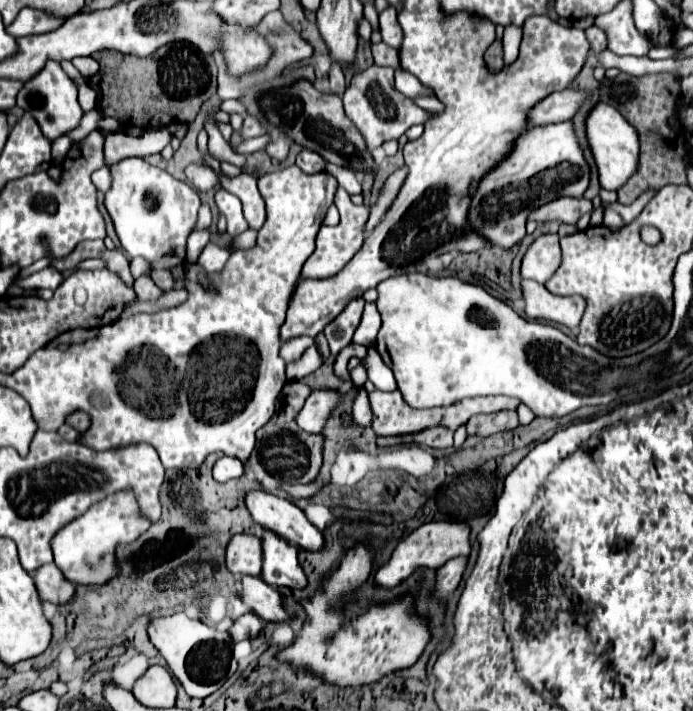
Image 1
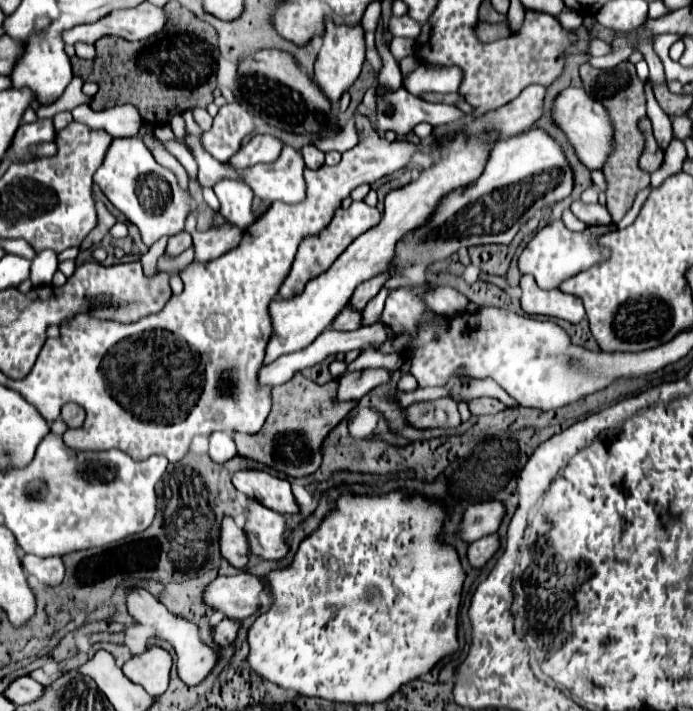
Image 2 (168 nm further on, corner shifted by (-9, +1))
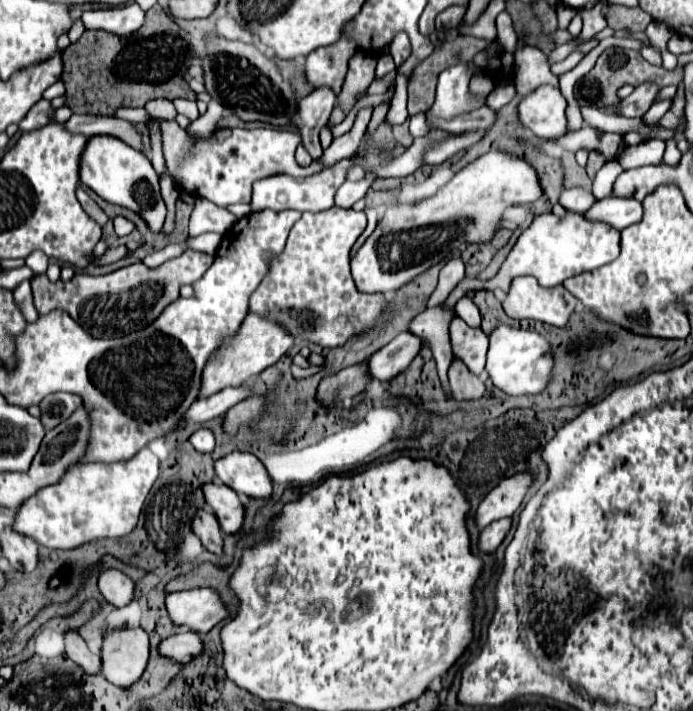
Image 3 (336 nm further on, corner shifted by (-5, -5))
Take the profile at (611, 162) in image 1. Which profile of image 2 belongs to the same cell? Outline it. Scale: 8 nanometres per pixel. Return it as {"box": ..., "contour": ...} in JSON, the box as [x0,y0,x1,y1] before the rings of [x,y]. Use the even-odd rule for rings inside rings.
{"box":[552,87,612,169],"contour":[[[568,87],[560,91],[554,99],[552,121],[564,133],[566,141],[572,145],[580,163],[584,163],[588,169],[602,169],[612,149],[612,125],[610,119],[606,117],[606,111],[602,111],[602,105],[598,105],[598,101],[588,97],[586,91],[582,89]]]}

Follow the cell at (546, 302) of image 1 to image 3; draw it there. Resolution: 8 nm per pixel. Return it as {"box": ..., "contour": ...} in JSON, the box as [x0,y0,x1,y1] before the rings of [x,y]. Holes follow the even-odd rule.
{"box":[504,277,578,327],"contour":[[[518,277],[512,281],[504,311],[512,319],[532,319],[548,325],[564,327],[576,311],[578,301],[562,287],[542,289],[534,277]]]}

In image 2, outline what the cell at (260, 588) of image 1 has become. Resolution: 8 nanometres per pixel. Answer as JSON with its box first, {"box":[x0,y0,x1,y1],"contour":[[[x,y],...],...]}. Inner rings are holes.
{"box":[204,571,264,621],"contour":[[[246,571],[224,577],[218,575],[204,589],[204,603],[216,611],[222,611],[228,619],[240,621],[258,609],[258,595],[264,589],[264,581]]]}

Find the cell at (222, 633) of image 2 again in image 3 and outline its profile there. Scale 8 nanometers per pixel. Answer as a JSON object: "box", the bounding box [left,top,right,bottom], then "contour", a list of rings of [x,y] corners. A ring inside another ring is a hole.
{"box":[160,629,202,663],"contour":[[[180,629],[176,635],[160,643],[160,653],[180,663],[190,663],[192,659],[202,655],[202,635],[190,629]]]}

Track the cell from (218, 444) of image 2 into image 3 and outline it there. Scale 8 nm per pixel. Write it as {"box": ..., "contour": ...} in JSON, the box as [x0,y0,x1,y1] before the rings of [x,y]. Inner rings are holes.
{"box":[190,429,214,453],"contour":[[[200,429],[200,431],[196,431],[192,437],[190,437],[190,443],[194,445],[194,449],[196,451],[200,451],[200,453],[210,453],[210,451],[214,451],[214,435],[212,435],[212,431],[210,429]]]}

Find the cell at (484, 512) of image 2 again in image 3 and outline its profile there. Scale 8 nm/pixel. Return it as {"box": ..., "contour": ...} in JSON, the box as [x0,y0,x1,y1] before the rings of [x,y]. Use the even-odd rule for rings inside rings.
{"box":[474,475,530,529],"contour":[[[514,475],[510,479],[502,479],[498,487],[494,487],[478,505],[474,521],[478,529],[488,527],[492,521],[512,517],[512,513],[520,507],[526,489],[530,487],[530,475]]]}

